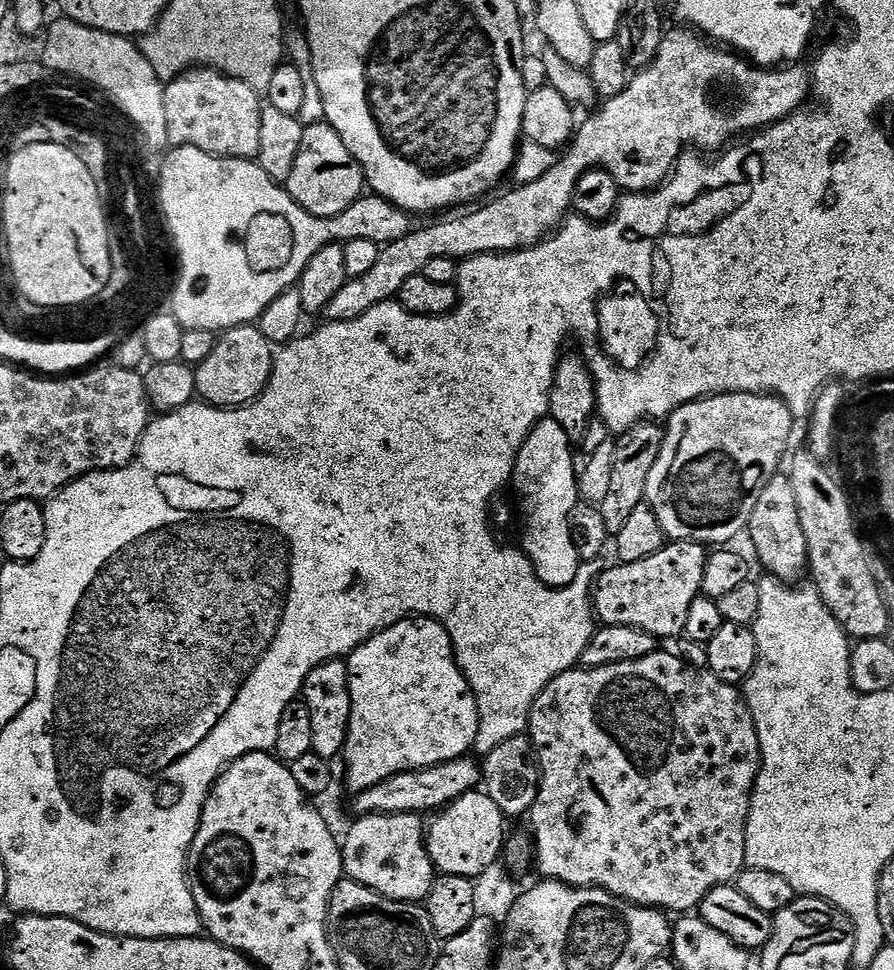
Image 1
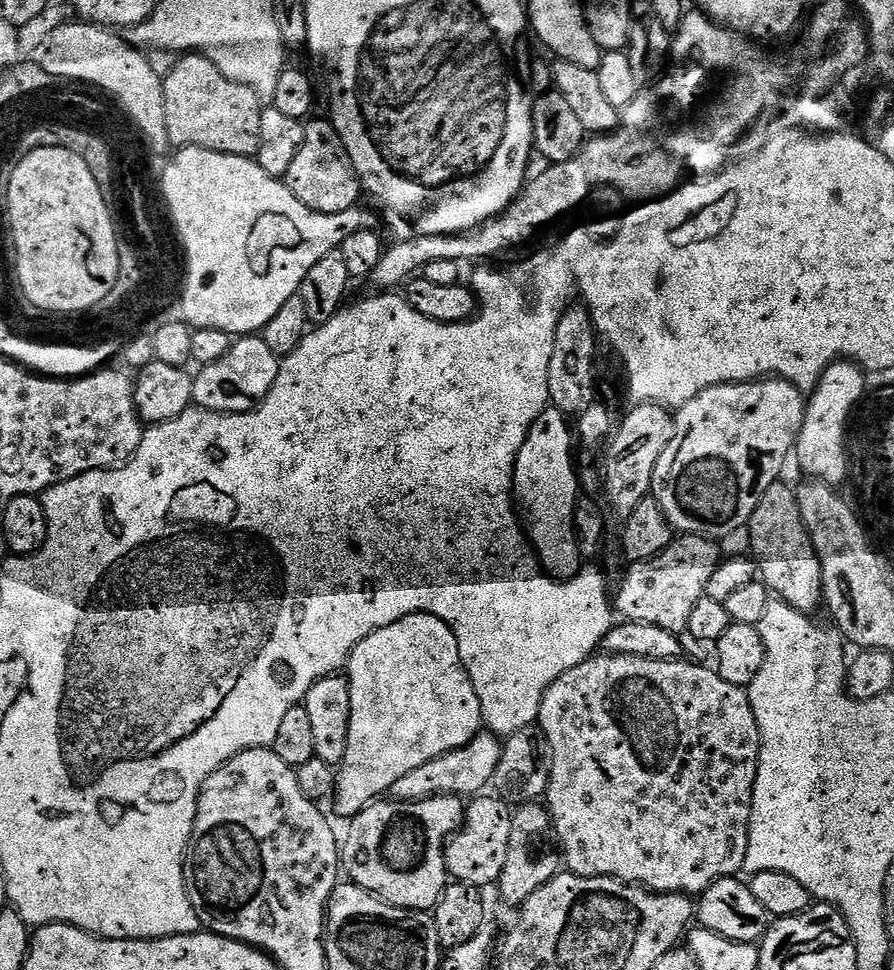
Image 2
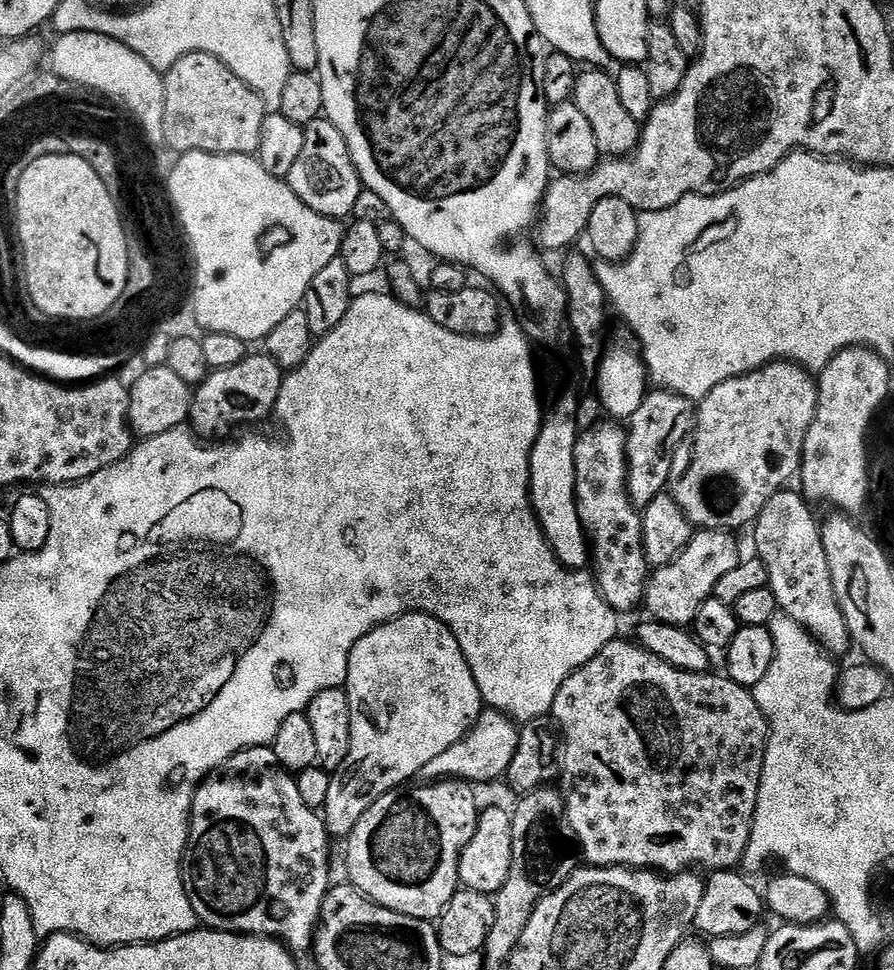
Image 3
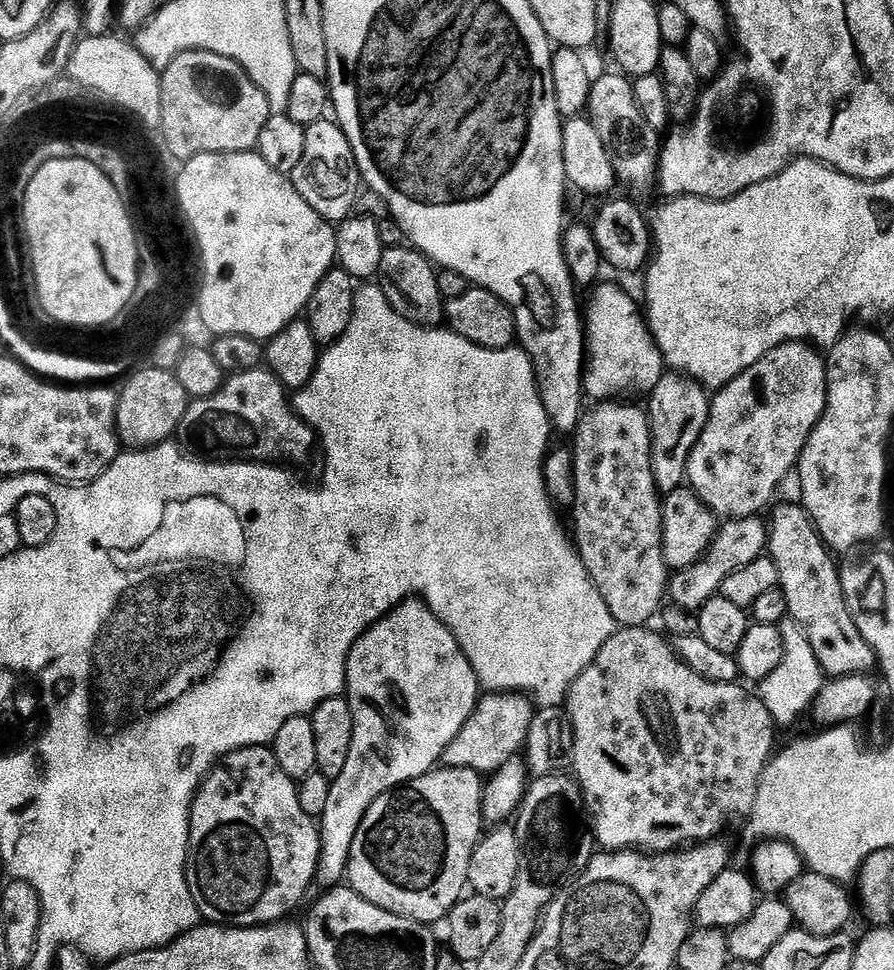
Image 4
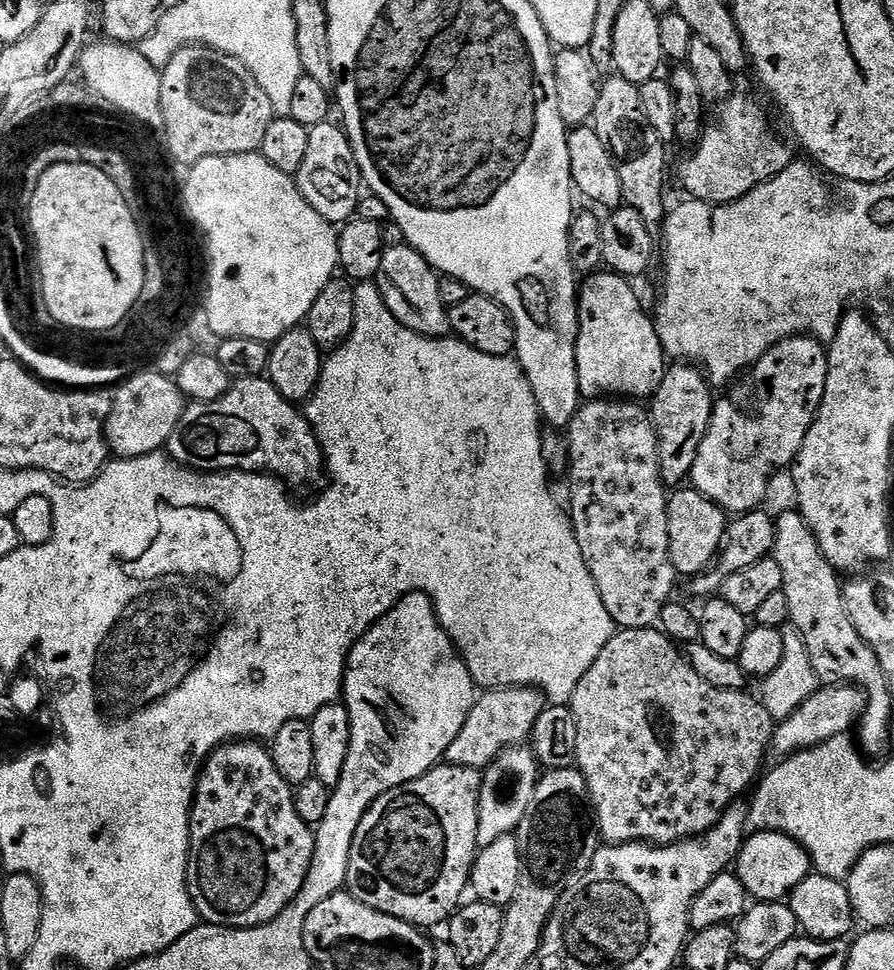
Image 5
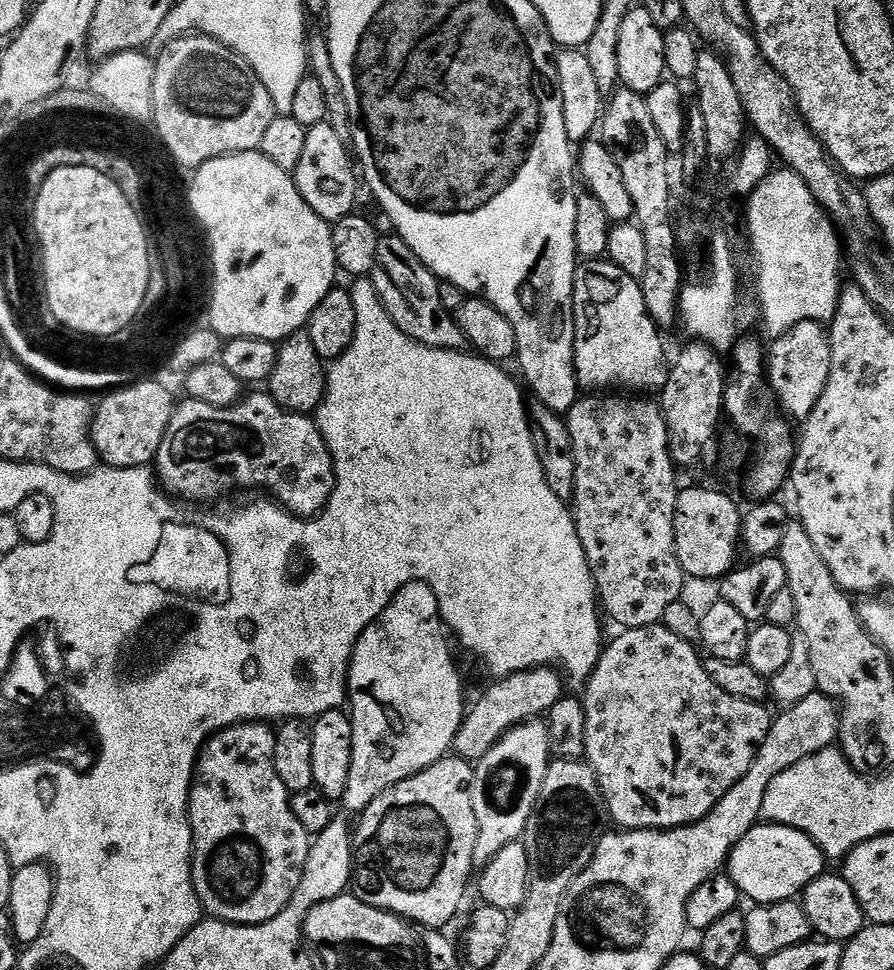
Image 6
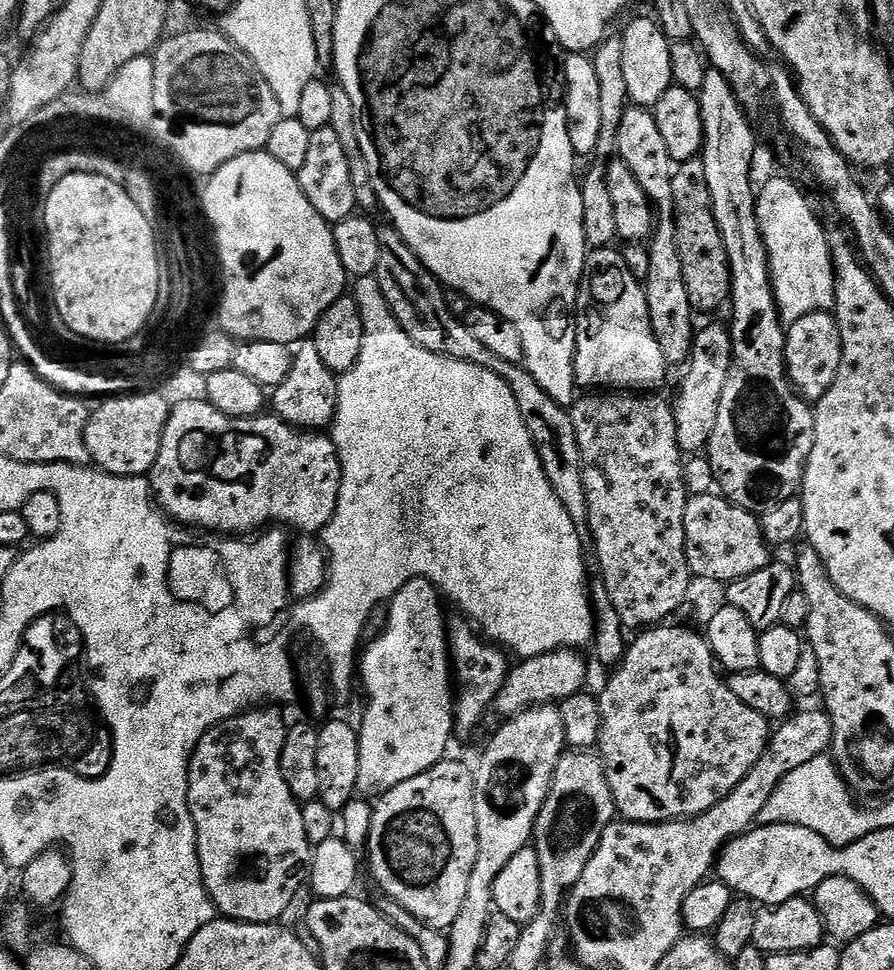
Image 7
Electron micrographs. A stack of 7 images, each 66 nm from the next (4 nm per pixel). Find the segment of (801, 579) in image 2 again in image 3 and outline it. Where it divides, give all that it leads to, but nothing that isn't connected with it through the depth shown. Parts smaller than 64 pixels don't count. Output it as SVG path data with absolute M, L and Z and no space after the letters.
M788 491L776 492L770 502L762 506L760 516L754 522L755 555L766 566L767 588L774 594L777 609L801 624L824 647L825 652L840 658L847 648L853 647L853 642L834 594L830 562L826 562L826 546L820 533L822 524L812 513L813 505L799 491Z

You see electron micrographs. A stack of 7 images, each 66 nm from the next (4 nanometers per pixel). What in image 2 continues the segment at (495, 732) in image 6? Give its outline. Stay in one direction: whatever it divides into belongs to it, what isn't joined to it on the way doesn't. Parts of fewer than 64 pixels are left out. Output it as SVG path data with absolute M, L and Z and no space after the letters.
M487 730L481 731L480 735L474 737L466 746L450 750L426 762L426 766L418 766L418 770L410 770L410 774L398 778L390 793L391 799L414 802L435 796L479 797L491 785L503 750L501 737L493 736Z

